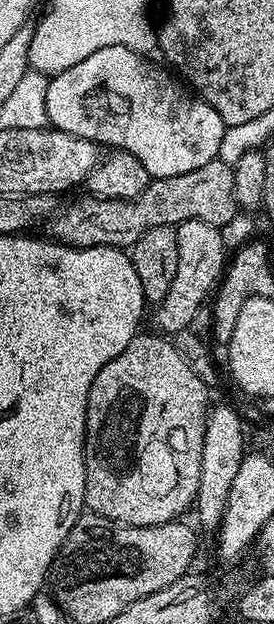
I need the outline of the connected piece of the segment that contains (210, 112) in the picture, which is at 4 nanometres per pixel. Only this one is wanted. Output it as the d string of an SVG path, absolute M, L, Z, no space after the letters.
M107 45L107 49L98 49L91 57L83 57L79 65L71 65L71 69L63 69L52 76L46 85L49 123L58 131L69 131L82 137L90 134L89 127L117 127L119 134L129 135L128 146L134 152L161 151L160 177L179 177L179 173L200 169L207 161L217 158L226 128L223 117L196 94L186 90L168 70L160 71L145 59L148 58L140 51L132 51L123 45Z

